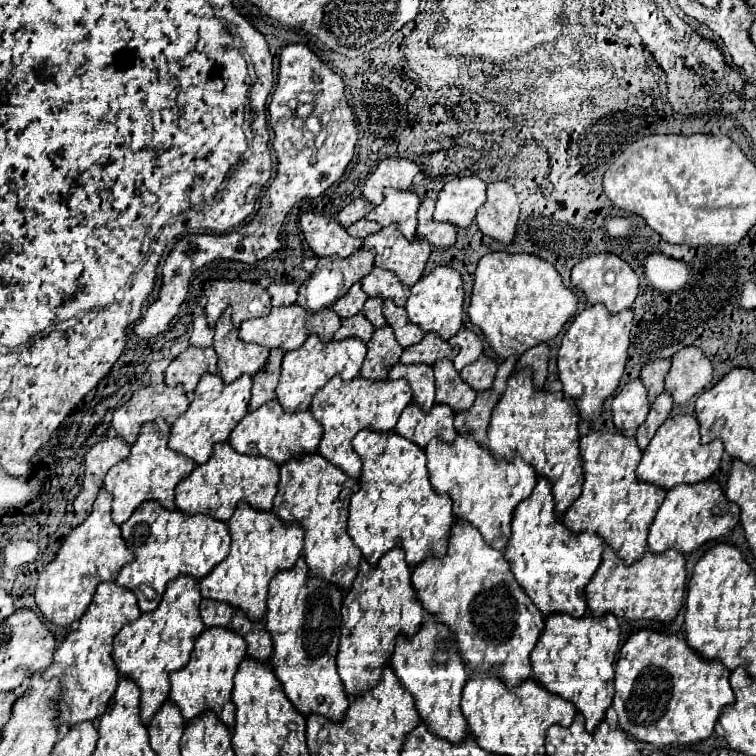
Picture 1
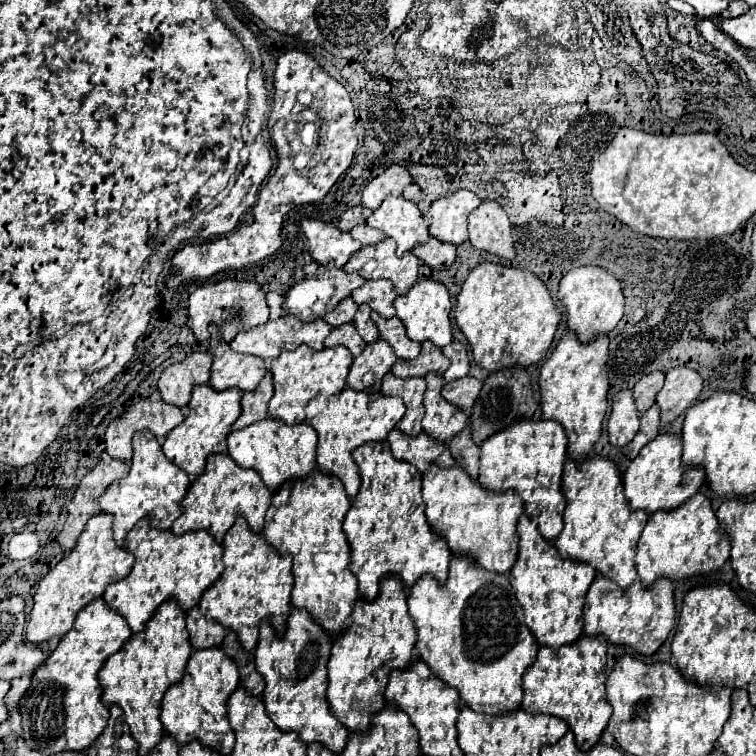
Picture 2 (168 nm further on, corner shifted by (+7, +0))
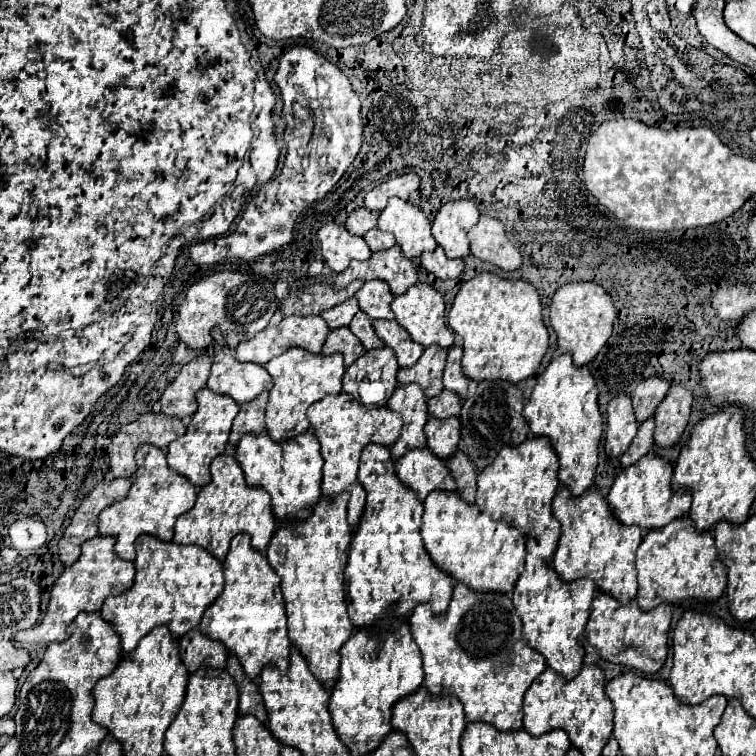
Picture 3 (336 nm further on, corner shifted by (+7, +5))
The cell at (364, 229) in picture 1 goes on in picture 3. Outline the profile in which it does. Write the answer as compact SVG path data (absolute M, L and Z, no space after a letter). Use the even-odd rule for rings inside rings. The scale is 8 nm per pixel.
M371 229L369 233L365 233L363 239L371 247L371 251L385 251L385 249L391 249L395 245L395 237L391 233L385 233L379 229Z

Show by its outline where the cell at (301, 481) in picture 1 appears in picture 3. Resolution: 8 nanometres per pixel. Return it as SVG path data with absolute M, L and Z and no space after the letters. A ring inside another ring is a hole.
M341 493L331 501L323 497L313 509L313 517L301 525L279 521L267 549L267 561L281 577L289 641L299 649L311 673L315 673L327 689L333 689L339 677L339 649L355 631L347 613L347 597L343 589L349 541L351 529L347 523L347 495Z

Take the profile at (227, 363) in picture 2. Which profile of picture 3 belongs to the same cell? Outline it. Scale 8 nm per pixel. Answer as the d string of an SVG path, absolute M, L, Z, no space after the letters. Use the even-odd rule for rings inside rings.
M213 329L213 367L207 387L213 393L227 395L237 403L253 401L263 391L271 389L271 377L265 367L253 363L239 363L233 351L225 345L221 331Z

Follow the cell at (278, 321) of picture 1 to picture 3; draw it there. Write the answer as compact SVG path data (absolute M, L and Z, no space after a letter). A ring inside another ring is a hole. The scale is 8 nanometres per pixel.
M291 315L291 317L285 317L281 321L279 327L267 327L265 331L257 333L253 337L253 341L243 341L237 349L235 349L235 359L239 363L257 363L257 365L265 365L267 361L271 361L273 357L285 353L289 347L301 347L309 353L321 353L321 347L325 343L329 335L329 327L325 325L325 319L319 317L319 315L311 315L311 317L297 317L297 315Z

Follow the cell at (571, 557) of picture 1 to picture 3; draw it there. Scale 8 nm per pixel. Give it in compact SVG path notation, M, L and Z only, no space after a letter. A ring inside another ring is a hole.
M533 537L527 539L527 561L525 571L517 579L513 591L513 605L523 621L523 641L547 661L547 667L561 673L565 679L573 679L585 659L583 631L589 619L591 601L595 597L595 585L589 579L563 583L557 573L537 557L537 543Z

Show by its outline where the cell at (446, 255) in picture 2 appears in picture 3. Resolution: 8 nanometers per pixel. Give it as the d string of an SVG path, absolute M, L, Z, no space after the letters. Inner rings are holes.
M437 247L433 253L423 253L421 265L437 279L457 279L465 271L465 263L447 259L441 247Z

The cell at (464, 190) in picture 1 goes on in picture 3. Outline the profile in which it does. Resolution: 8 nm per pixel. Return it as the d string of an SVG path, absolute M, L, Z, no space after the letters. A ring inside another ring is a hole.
M473 201L445 203L433 219L433 239L445 249L449 259L469 255L469 229L479 221L479 209Z

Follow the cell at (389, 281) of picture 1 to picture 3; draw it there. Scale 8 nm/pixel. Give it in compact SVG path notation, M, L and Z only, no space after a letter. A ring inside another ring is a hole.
M373 279L365 283L357 291L355 299L359 303L359 309L367 313L371 319L393 319L393 313L391 313L393 295L389 291L389 285L385 285L385 281Z

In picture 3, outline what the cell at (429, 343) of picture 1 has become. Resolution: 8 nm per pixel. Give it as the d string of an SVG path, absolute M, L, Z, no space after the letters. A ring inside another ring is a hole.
M431 345L423 351L419 361L413 367L399 369L397 381L401 385L417 383L423 389L423 395L427 399L437 397L443 391L443 367L447 359L447 349L441 349L437 345Z

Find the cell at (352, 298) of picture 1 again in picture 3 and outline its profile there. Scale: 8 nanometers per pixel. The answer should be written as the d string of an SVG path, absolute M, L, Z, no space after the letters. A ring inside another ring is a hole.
M353 297L349 301L345 301L345 303L329 309L329 311L325 311L321 317L327 321L329 329L339 329L339 327L347 327L357 311L359 311L359 307L357 307L357 301Z

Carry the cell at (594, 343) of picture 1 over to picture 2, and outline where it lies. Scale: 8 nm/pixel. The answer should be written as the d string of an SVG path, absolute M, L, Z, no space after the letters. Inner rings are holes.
M567 330L559 344L553 348L547 362L541 366L539 388L543 418L557 420L567 430L567 454L575 460L583 460L601 434L601 424L607 414L607 390L609 390L609 336L599 334L595 340L581 342L573 330Z

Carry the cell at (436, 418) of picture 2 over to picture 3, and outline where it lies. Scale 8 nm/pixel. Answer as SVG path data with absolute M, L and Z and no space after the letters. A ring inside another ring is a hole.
M429 417L425 425L427 447L441 459L451 457L459 445L459 425L461 423L457 421L457 417L447 417L447 419Z

